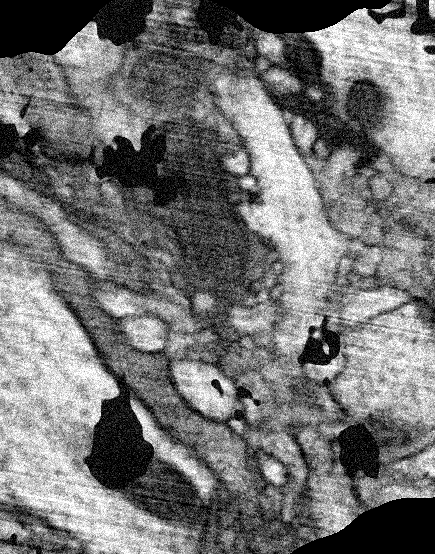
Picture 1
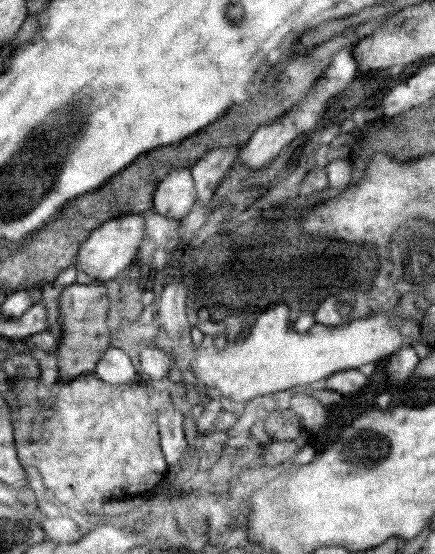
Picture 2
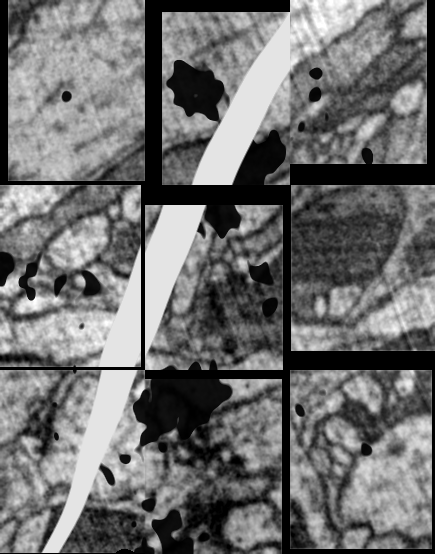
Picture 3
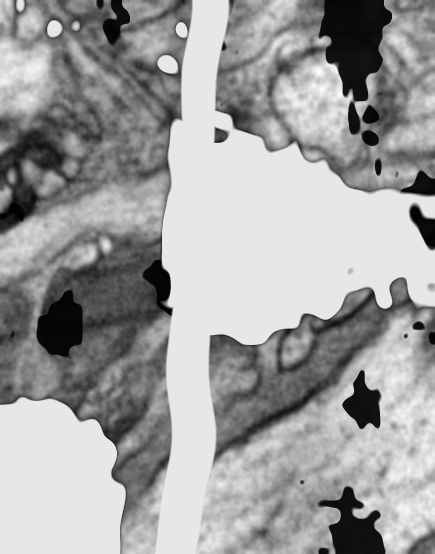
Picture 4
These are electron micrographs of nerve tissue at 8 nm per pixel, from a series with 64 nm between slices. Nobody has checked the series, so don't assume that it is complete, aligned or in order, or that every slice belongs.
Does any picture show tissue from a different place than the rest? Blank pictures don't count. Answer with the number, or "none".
none

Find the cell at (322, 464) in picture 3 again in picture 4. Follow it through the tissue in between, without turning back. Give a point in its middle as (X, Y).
(82, 112)

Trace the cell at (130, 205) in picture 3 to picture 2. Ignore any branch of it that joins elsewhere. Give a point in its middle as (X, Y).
(176, 196)

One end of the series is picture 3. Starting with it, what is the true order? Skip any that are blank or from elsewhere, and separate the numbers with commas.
3, 4, 1, 2

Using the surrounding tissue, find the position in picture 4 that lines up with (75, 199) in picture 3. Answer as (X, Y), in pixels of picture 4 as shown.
(361, 329)

